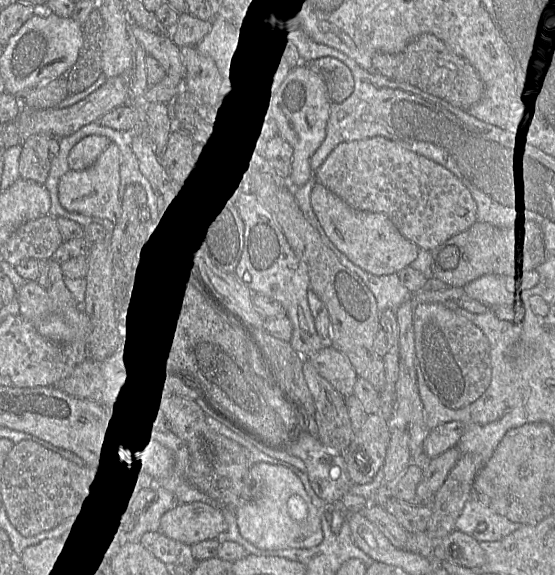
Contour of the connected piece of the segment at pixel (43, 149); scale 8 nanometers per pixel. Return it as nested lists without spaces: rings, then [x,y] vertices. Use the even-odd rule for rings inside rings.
[[[35,134],[23,142],[19,158],[20,178],[39,184],[46,182],[51,167],[49,143],[52,138],[46,134]]]

